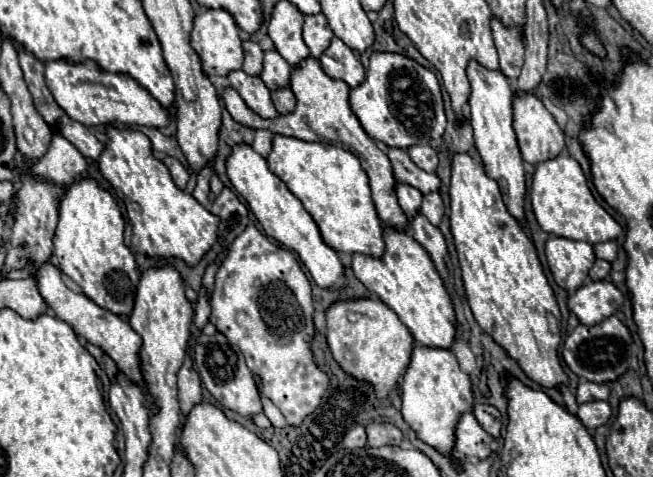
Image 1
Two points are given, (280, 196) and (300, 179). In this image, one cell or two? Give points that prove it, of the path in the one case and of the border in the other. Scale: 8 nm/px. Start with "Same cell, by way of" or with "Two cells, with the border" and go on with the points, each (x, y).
Two cells, with the border (267, 159), (270, 171), (280, 177), (286, 184), (286, 187), (302, 202), (304, 209), (312, 215), (314, 221), (318, 224), (324, 241), (338, 252)

